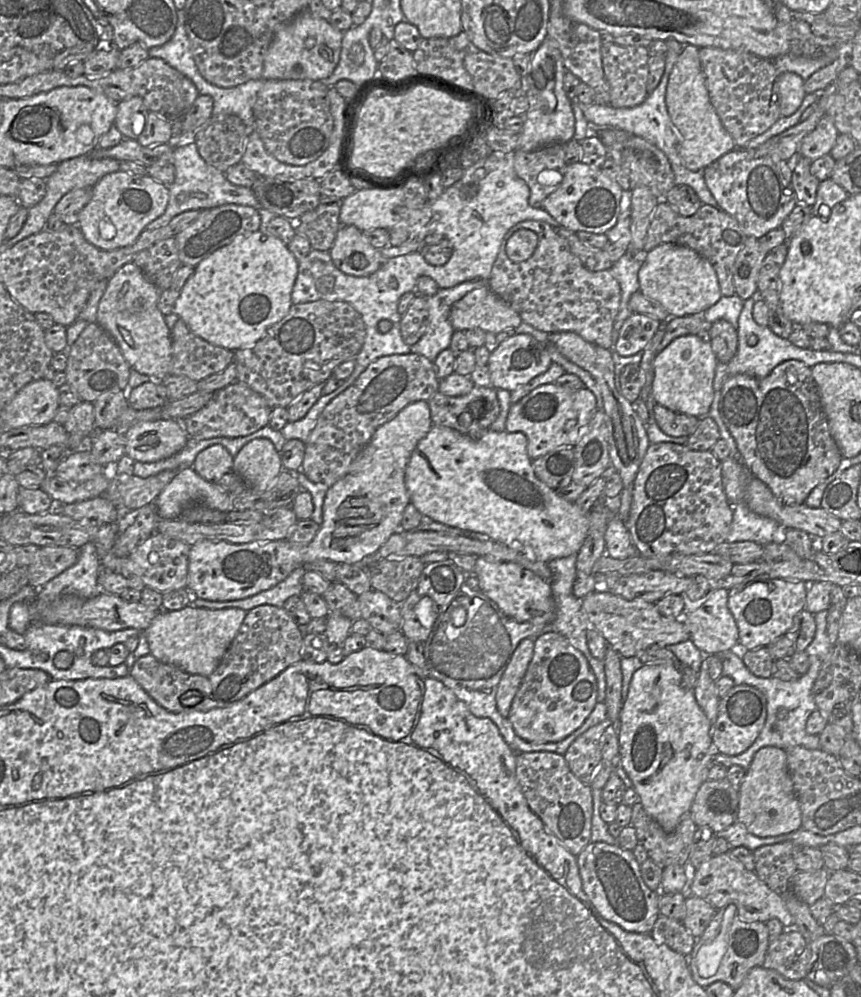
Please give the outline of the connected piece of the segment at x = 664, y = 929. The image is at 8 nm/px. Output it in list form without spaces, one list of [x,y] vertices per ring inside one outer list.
[[[661,914],[655,921],[650,935],[655,942],[666,944],[683,956],[691,954],[696,942],[696,939],[681,922]]]

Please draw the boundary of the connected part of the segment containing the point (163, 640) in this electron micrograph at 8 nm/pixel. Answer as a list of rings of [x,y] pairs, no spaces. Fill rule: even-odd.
[[[188,605],[178,611],[160,610],[144,632],[150,654],[162,663],[190,674],[208,676],[220,664],[236,637],[247,611],[240,608],[205,609]]]

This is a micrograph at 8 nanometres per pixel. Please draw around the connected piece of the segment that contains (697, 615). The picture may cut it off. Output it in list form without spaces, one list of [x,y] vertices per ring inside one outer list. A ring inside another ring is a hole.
[[[715,590],[701,604],[688,605],[682,620],[690,640],[705,655],[739,648],[739,632],[728,607],[729,590]]]

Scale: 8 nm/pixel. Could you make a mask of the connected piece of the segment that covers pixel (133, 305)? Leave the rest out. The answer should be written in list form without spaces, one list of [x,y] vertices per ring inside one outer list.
[[[133,262],[124,264],[108,280],[98,310],[96,323],[117,343],[131,368],[162,380],[172,367],[171,330],[158,309],[160,289]]]

